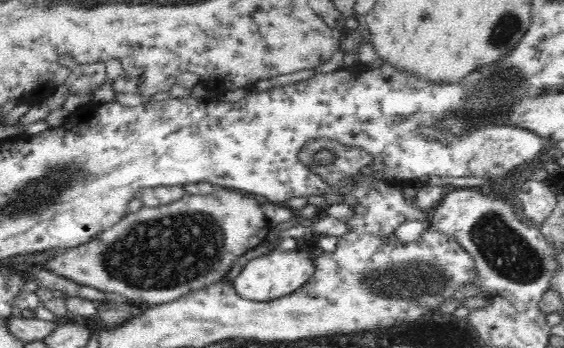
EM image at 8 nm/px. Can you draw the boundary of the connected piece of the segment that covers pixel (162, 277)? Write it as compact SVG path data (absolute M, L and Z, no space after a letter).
M216 189L206 195L184 194L178 201L156 207L142 206L138 211L128 212L112 227L86 243L65 249L56 257L48 259L44 268L56 275L100 291L120 296L128 301L158 305L168 303L196 289L220 282L230 271L232 263L263 241L270 223L263 206L252 197L232 193L228 189Z

